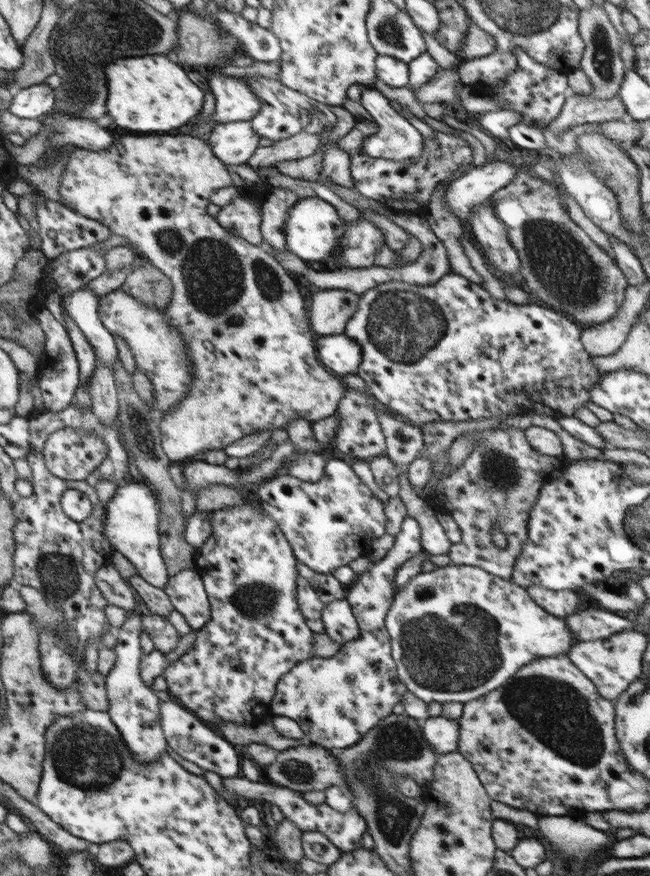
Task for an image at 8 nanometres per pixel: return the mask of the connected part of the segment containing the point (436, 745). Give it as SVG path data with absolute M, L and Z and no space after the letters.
M441 714L428 717L422 722L422 736L430 742L430 748L438 755L458 750L460 724L458 720L446 718Z

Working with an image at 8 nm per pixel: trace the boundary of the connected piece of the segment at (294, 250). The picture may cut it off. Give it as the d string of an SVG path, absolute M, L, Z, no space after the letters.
M306 197L299 199L297 203L294 203L294 207L290 208L282 230L286 238L286 248L292 254L307 262L324 262L326 258L336 254L338 243L340 243L338 239L346 231L346 224L332 204L318 197Z

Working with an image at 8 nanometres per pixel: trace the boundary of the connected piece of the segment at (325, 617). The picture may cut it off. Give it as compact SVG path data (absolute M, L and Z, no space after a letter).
M346 597L344 600L328 602L322 608L321 618L326 627L325 634L338 645L353 642L360 637L359 625Z

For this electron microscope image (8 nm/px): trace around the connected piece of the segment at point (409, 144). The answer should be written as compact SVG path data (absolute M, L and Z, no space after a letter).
M364 88L359 101L362 106L370 112L374 121L378 123L378 132L364 139L361 151L365 156L374 159L394 160L396 162L407 162L417 158L424 149L424 137L420 132L401 114L396 111L386 98L377 89Z

